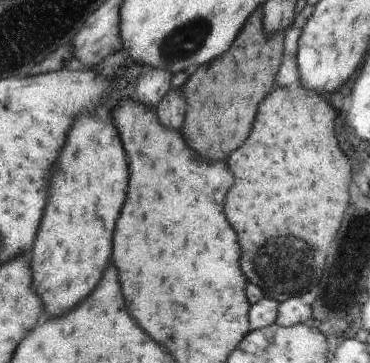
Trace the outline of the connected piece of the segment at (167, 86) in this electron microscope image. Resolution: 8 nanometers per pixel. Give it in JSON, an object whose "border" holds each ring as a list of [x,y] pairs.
{"border":[[[145,67],[136,83],[135,99],[138,103],[155,109],[171,89],[172,75],[167,70]]]}

